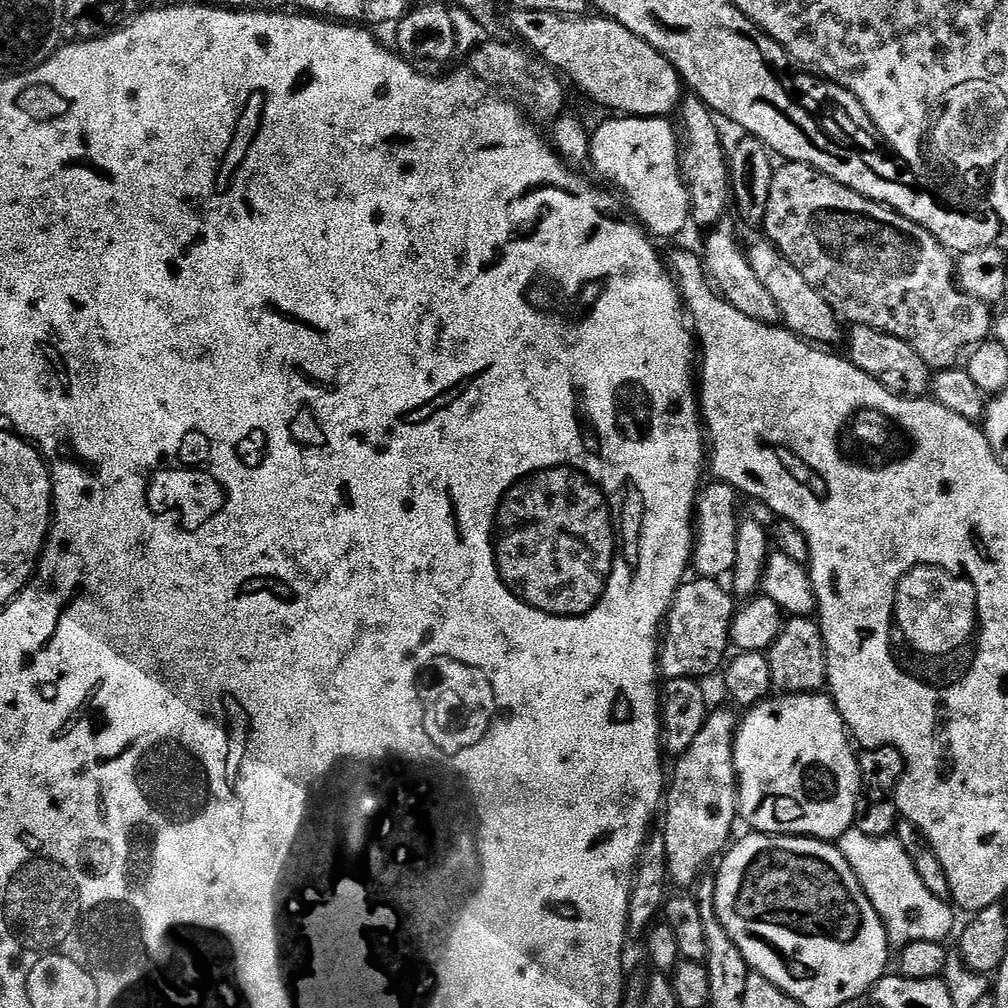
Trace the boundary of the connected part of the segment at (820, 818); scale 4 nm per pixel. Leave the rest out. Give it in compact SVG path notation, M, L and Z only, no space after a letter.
M776 694L761 700L743 715L736 734L736 783L738 812L748 819L749 829L767 832L769 836L811 836L813 840L839 841L856 823L856 796L858 800L862 785L860 761L857 753L852 753L853 741L835 703L824 694Z

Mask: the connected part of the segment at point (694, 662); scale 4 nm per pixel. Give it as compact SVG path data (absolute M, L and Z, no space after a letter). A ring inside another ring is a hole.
M693 579L681 584L666 617L668 645L665 648L663 645L658 668L670 680L696 680L700 676L712 676L716 671L717 675L725 667L729 655L732 618L736 614L737 601L725 585L723 588L719 579Z

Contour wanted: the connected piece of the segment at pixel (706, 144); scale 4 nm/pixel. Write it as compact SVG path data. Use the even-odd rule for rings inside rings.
M691 94L683 97L678 108L679 127L682 129L683 148L680 153L680 175L688 188L688 197L692 199L690 220L695 224L716 226L730 208L730 181L728 179L728 156L726 148L720 145L720 128L717 117L711 108L698 97ZM684 127L684 132L683 128ZM688 143L688 145L686 144Z

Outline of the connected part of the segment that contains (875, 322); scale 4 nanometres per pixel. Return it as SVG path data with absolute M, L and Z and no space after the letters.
M784 162L781 165L781 168L779 165L772 173L770 202L766 202L766 218L762 225L763 235L771 240L773 246L796 267L798 274L802 274L802 278L806 278L806 282L810 282L810 286L814 286L814 290L818 290L818 294L822 294L824 301L836 311L841 321L848 323L849 320L849 325L852 326L865 324L871 328L882 330L894 338L902 338L906 342L910 342L910 346L914 346L914 350L918 350L918 354L922 354L924 361L933 370L957 367L973 348L983 344L993 335L993 309L989 305L983 304L978 298L960 291L956 279L953 253L949 252L947 248L943 248L934 238L934 234L922 230L922 226L910 222L906 217L897 214L894 209L887 208L885 204L876 204L872 200L867 200L862 194L834 182L828 176L823 176L810 164Z

